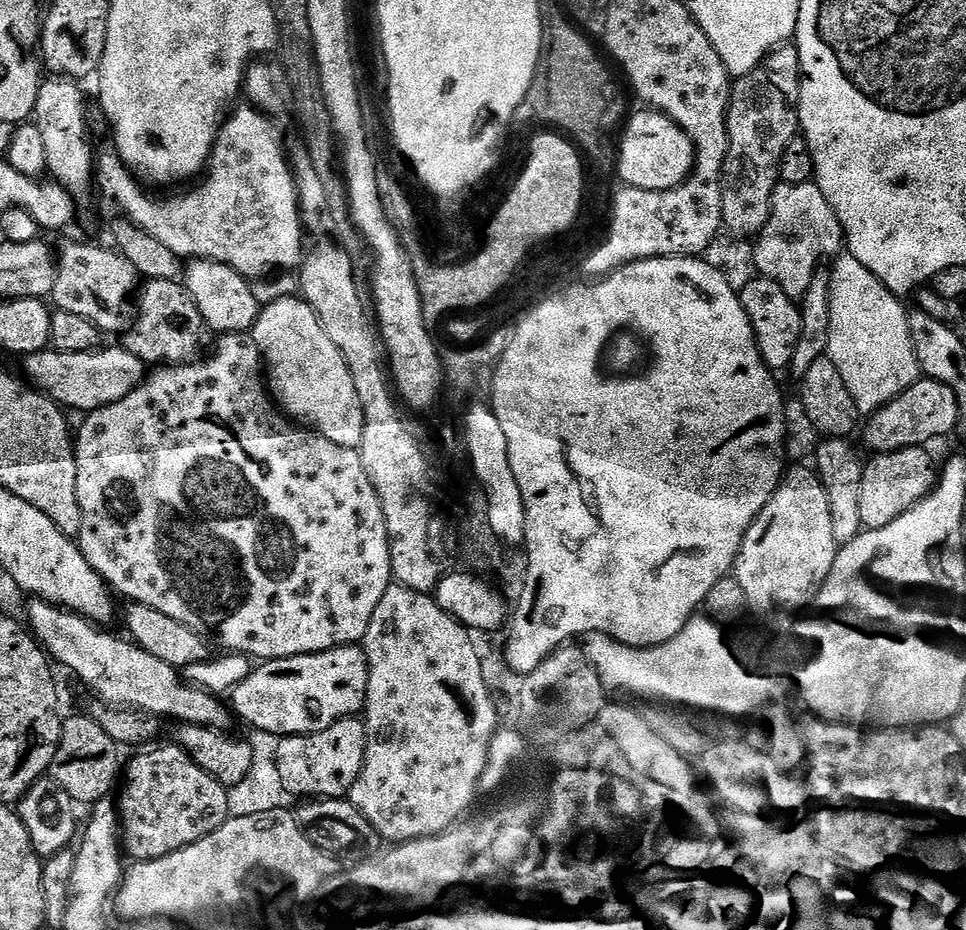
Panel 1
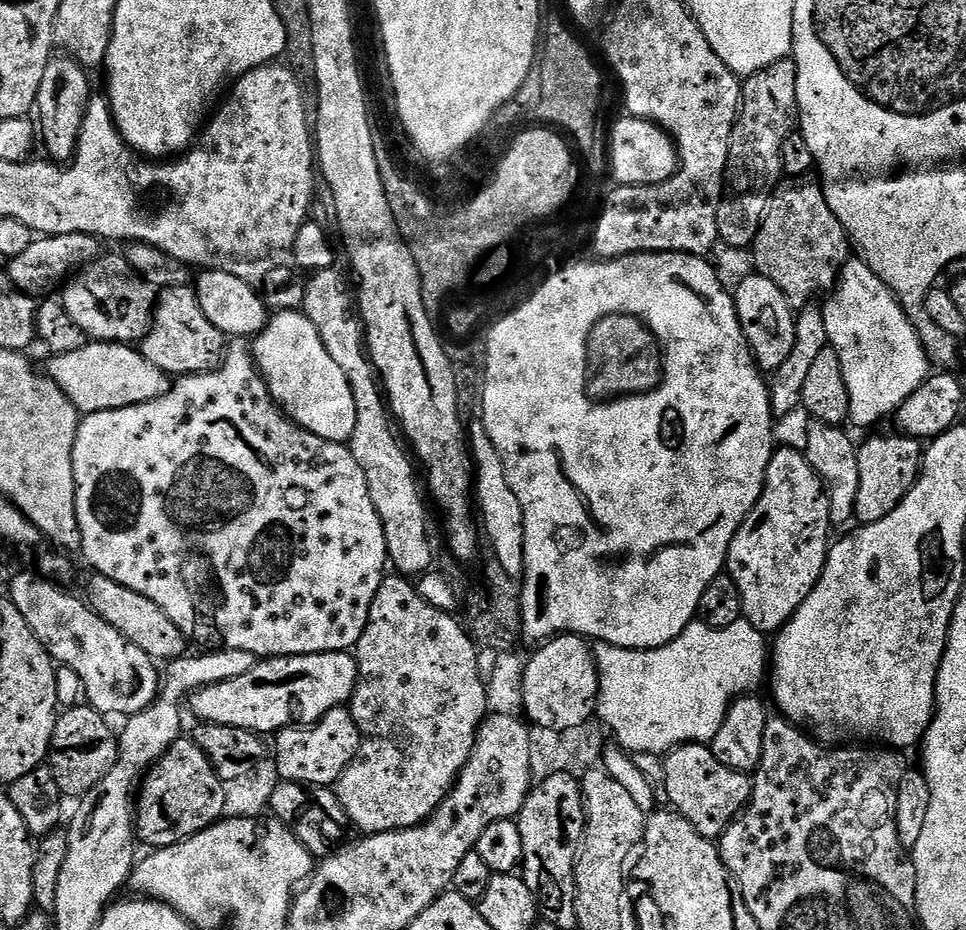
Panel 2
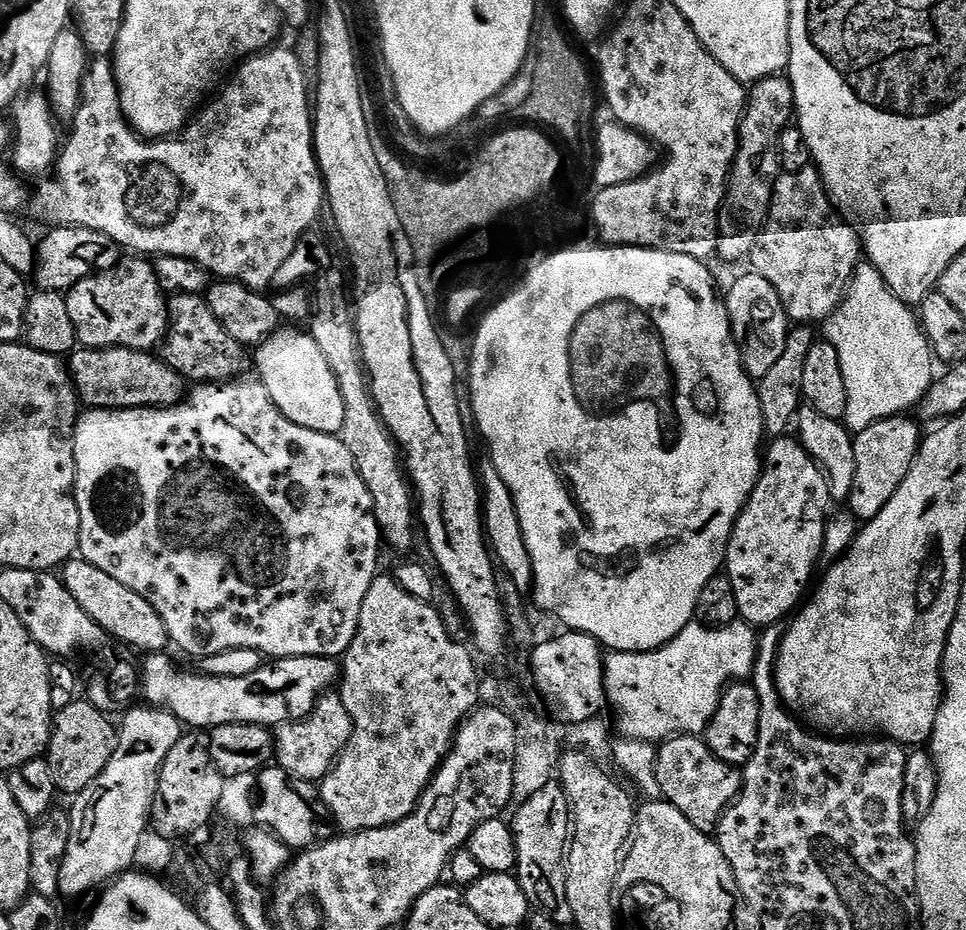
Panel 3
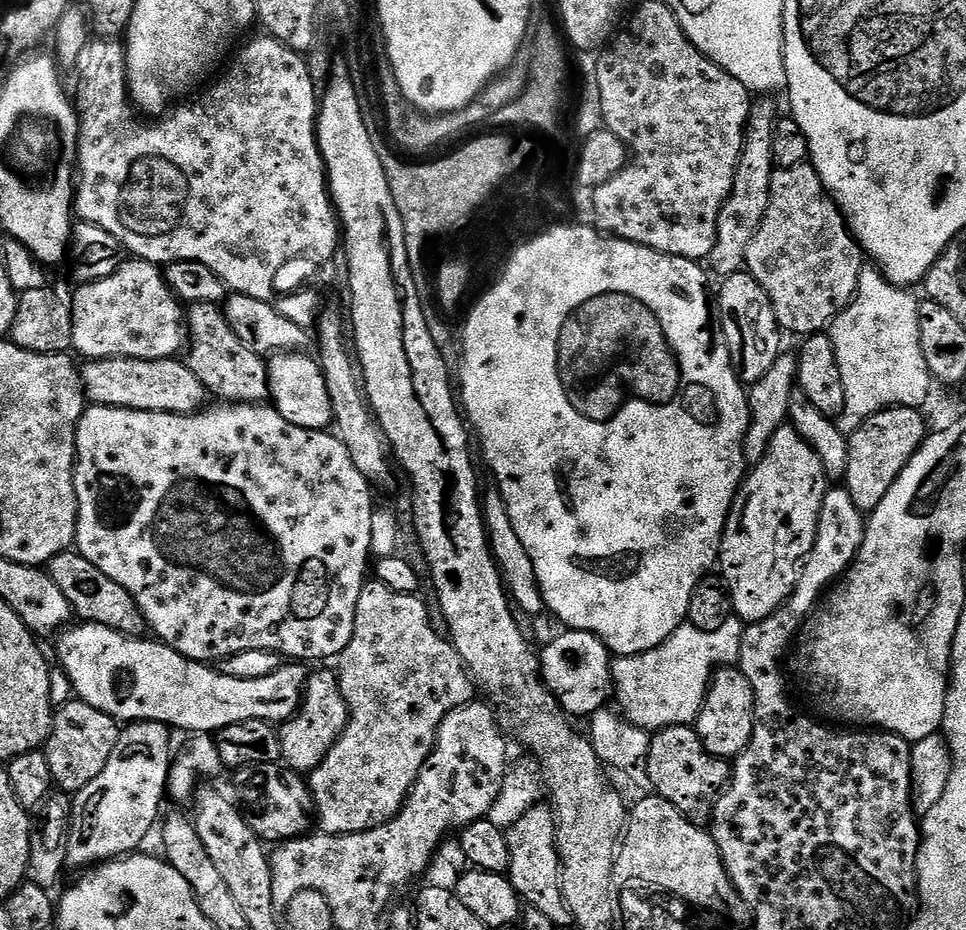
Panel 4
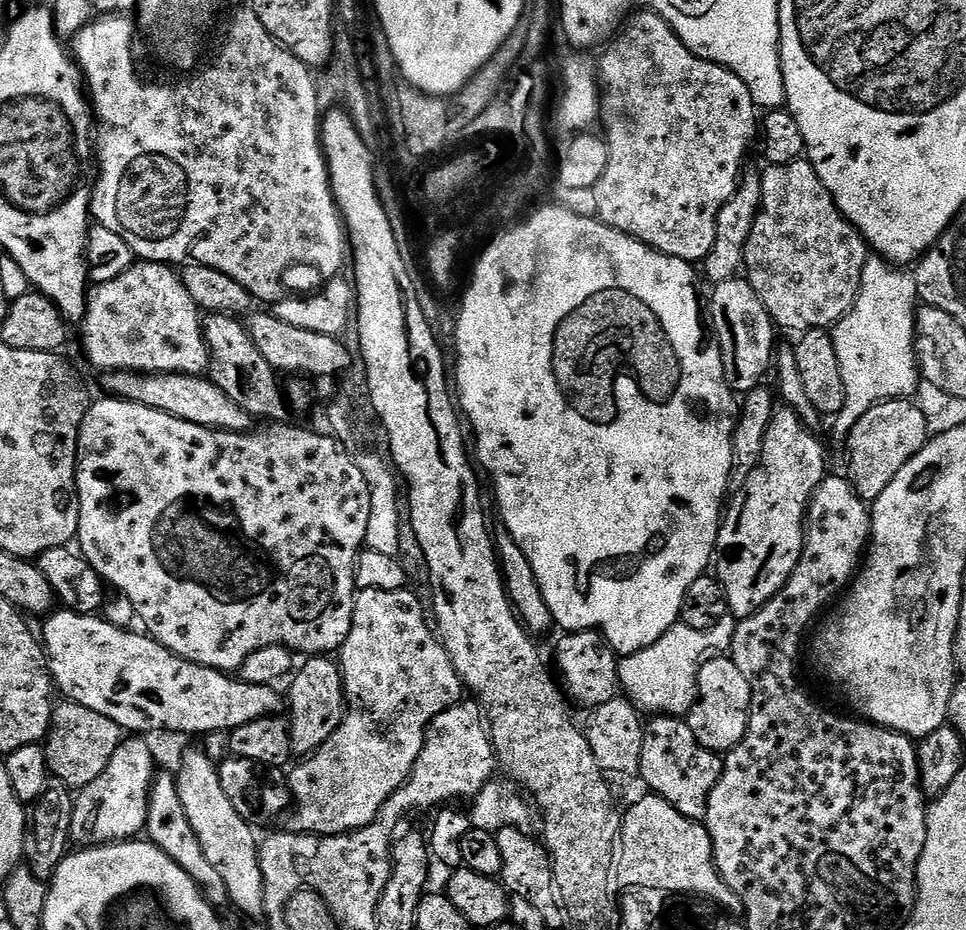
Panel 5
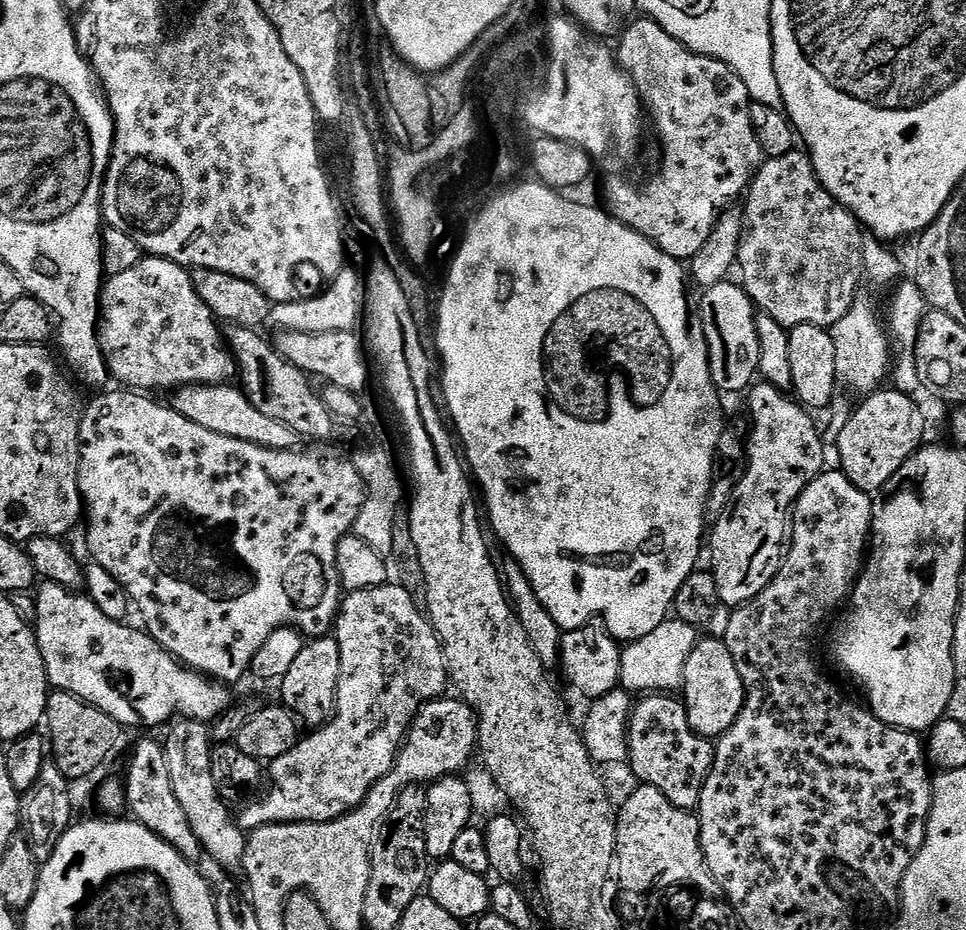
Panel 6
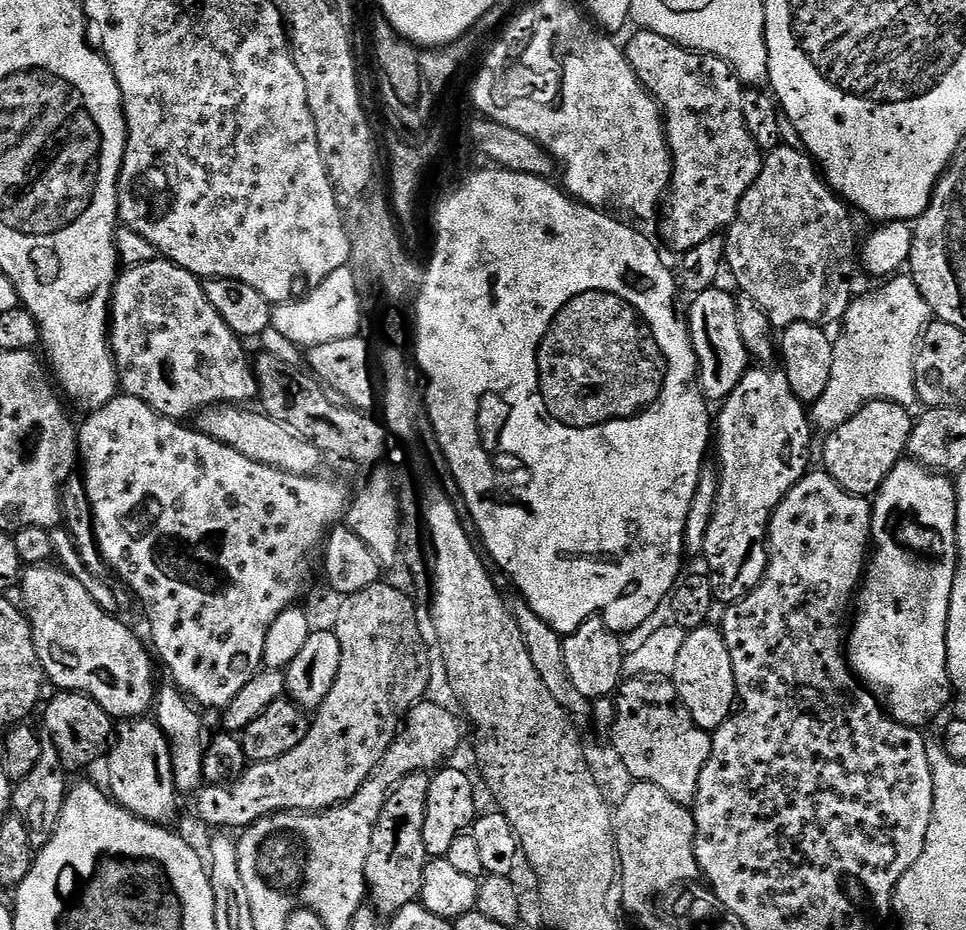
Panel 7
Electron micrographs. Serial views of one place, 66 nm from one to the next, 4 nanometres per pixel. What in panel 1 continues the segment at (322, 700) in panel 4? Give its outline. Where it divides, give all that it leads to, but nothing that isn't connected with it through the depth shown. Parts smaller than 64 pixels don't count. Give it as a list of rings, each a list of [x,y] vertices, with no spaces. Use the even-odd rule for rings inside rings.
[[[349,718],[334,722],[321,732],[309,736],[285,736],[274,753],[276,775],[279,783],[292,796],[347,797],[352,783],[364,768],[364,755],[368,732],[360,718]]]

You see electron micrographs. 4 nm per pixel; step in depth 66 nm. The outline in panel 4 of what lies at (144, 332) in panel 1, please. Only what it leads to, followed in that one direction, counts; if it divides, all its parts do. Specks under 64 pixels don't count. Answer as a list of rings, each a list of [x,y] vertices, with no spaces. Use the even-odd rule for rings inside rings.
[[[190,304],[186,308],[186,363],[188,369],[193,372],[198,378],[198,382],[202,382],[205,393],[212,392],[224,402],[231,402],[234,404],[262,404],[269,399],[270,393],[268,390],[268,365],[265,357],[260,356],[254,350],[250,350],[250,346],[246,346],[246,342],[242,342],[242,338],[238,338],[238,334],[234,334],[234,330],[230,328],[230,322],[224,317],[224,309],[220,304]]]

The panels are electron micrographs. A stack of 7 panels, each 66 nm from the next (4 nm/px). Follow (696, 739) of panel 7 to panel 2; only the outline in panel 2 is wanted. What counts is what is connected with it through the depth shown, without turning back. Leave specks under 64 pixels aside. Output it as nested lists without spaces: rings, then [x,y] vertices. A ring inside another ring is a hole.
[[[704,742],[682,744],[673,748],[663,757],[666,772],[665,793],[669,795],[669,805],[682,818],[686,818],[702,838],[716,842],[723,836],[728,825],[748,807],[752,800],[752,776],[746,772],[739,772],[730,766],[722,766],[718,758],[714,758],[711,747]]]

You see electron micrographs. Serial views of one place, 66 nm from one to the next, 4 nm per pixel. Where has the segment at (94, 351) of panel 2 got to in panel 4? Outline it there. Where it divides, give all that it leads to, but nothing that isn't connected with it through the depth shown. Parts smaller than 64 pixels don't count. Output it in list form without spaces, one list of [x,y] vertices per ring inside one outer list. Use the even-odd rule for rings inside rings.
[[[102,358],[87,361],[80,368],[80,381],[84,383],[84,394],[87,403],[102,408],[129,408],[143,412],[169,412],[189,416],[205,407],[206,393],[202,382],[188,369],[183,359],[143,360],[142,358]]]

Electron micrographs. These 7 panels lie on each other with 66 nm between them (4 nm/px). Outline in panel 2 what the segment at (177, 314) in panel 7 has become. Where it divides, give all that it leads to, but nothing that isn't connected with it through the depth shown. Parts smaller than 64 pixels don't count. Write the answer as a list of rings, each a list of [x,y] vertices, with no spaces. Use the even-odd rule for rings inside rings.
[[[101,255],[99,260],[75,273],[63,285],[64,309],[86,330],[93,340],[109,340],[111,344],[131,344],[147,336],[152,329],[158,292],[130,266],[127,255]]]

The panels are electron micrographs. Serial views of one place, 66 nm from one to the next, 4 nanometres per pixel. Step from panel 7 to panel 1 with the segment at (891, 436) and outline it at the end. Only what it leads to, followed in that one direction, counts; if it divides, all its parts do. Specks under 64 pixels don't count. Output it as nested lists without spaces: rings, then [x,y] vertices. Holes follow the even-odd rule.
[[[927,447],[903,448],[897,452],[878,452],[864,466],[862,486],[858,490],[858,514],[862,514],[865,529],[890,526],[894,518],[906,514],[936,487],[938,464],[932,461]]]

